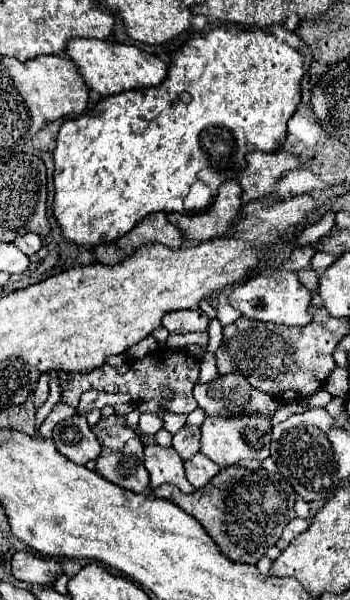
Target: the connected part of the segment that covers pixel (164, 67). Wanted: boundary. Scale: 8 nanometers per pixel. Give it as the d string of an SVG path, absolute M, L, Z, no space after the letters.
M74 38L68 42L66 54L78 64L80 74L84 76L84 82L88 84L88 88L102 96L112 96L126 90L146 88L146 86L150 88L150 86L160 84L168 74L168 64L162 62L158 56L142 52L136 46L126 46L126 44L118 44L110 40Z

